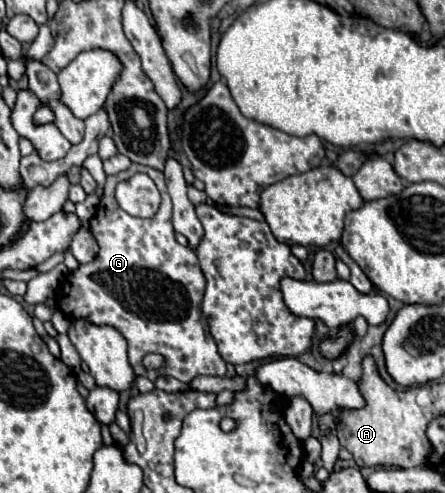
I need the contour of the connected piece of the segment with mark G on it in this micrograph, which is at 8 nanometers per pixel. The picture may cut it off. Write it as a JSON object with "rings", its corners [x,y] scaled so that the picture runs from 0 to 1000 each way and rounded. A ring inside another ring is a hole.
{"rings":[[[297,335],[288,347],[252,355],[238,363],[234,375],[234,396],[225,404],[225,420],[216,436],[202,444],[202,469],[220,489],[225,509],[202,533],[175,538],[175,546],[157,550],[148,566],[139,570],[139,582],[126,598],[126,619],[130,627],[153,643],[153,647],[189,647],[211,659],[247,659],[261,671],[274,675],[274,684],[288,692],[288,724],[292,740],[301,744],[306,761],[333,765],[337,773],[351,773],[355,765],[391,765],[409,777],[427,777],[445,761],[481,761],[481,765],[503,765],[508,761],[508,732],[490,720],[485,696],[458,667],[458,647],[449,635],[449,611],[463,586],[463,566],[458,554],[449,550],[445,521],[431,501],[409,501],[396,489],[396,473],[387,460],[387,412],[382,396],[373,387],[373,367],[369,351],[351,347],[328,335]],[[306,351],[328,351],[355,379],[364,396],[364,416],[360,428],[337,440],[337,444],[315,444],[288,436],[261,408],[256,400],[256,375],[270,367],[306,355]],[[328,716],[364,716],[373,724],[373,740],[355,753],[333,753],[319,744],[319,724]]]}

